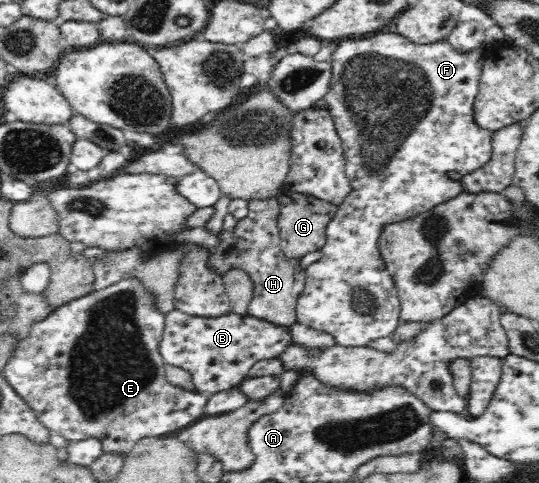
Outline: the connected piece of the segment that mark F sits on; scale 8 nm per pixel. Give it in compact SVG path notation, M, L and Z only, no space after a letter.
M380 30L374 36L343 38L337 45L330 59L332 82L323 97L326 100L325 106L333 118L335 129L342 141L346 159L345 171L347 172L348 179L350 179L351 190L342 204L338 205L337 214L333 215L325 229L325 244L320 248L323 252L322 258L317 263L306 267L306 284L304 284L304 290L302 290L302 294L298 296L297 300L297 322L310 329L330 334L336 340L336 344L343 347L366 346L370 342L391 337L396 331L396 328L401 323L400 297L398 297L394 279L387 272L385 263L382 261L382 255L380 255L378 244L380 234L382 234L386 224L402 222L407 220L407 218L423 214L434 208L434 206L439 206L442 202L450 202L450 199L454 199L458 194L462 194L462 183L458 179L452 179L449 173L472 174L474 170L482 168L490 160L493 131L480 128L476 124L473 111L473 104L478 94L482 74L483 53L486 46L487 44L484 42L469 53L462 53L454 49L454 46L448 41L432 42L432 44L414 44L401 34L390 33L386 30Z

